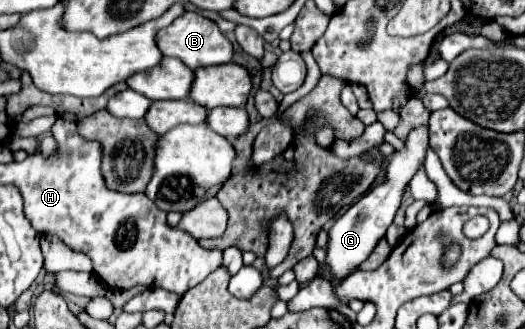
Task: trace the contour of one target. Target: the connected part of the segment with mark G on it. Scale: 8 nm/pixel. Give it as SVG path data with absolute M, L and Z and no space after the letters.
M419 125L415 129L409 131L409 135L403 139L403 149L395 149L393 155L387 161L385 167L385 181L375 185L369 193L365 193L357 203L353 203L329 229L329 239L327 239L327 247L325 247L325 263L319 265L319 271L315 277L325 277L323 267L329 269L331 277L335 277L337 281L347 279L351 273L355 273L359 269L359 265L373 253L375 245L385 237L387 227L393 223L393 217L401 205L401 197L409 185L409 181L413 179L413 175L419 171L419 167L425 161L425 153L429 147L429 139L425 139L425 131L427 125Z

